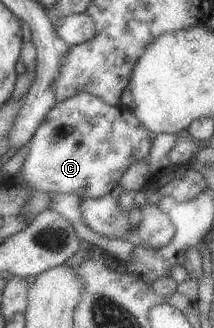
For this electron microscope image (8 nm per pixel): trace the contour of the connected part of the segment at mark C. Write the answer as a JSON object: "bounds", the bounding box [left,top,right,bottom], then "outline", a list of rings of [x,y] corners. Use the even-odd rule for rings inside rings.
{"bounds":[17,92,152,201],"outline":[[[80,92],[58,102],[33,133],[29,153],[17,176],[20,180],[19,185],[45,194],[74,194],[83,201],[103,198],[112,193],[111,190],[120,182],[124,170],[139,159],[149,158],[152,146],[149,131],[130,107],[122,104],[113,106],[90,92]]]}

